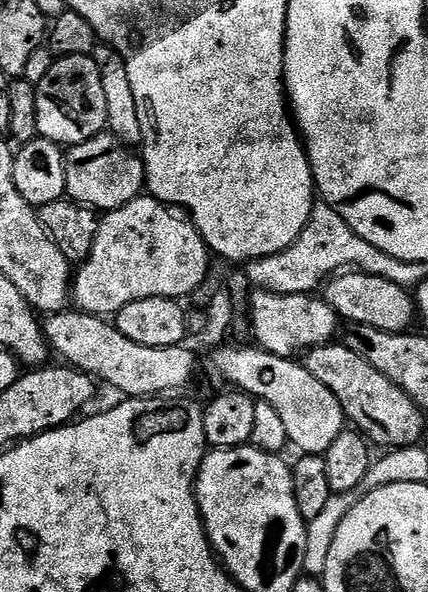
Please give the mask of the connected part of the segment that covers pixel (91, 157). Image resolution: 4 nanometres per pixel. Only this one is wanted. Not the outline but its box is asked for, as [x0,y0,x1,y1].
[66,131,145,213]

